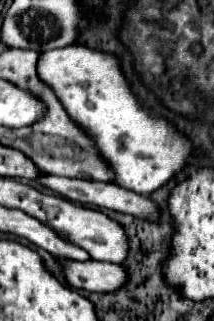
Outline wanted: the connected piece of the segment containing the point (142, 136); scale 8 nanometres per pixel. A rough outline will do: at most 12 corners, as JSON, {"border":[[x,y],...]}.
{"border":[[39,54],[39,78],[93,136],[113,184],[161,188],[191,144],[151,116],[119,60]]}

